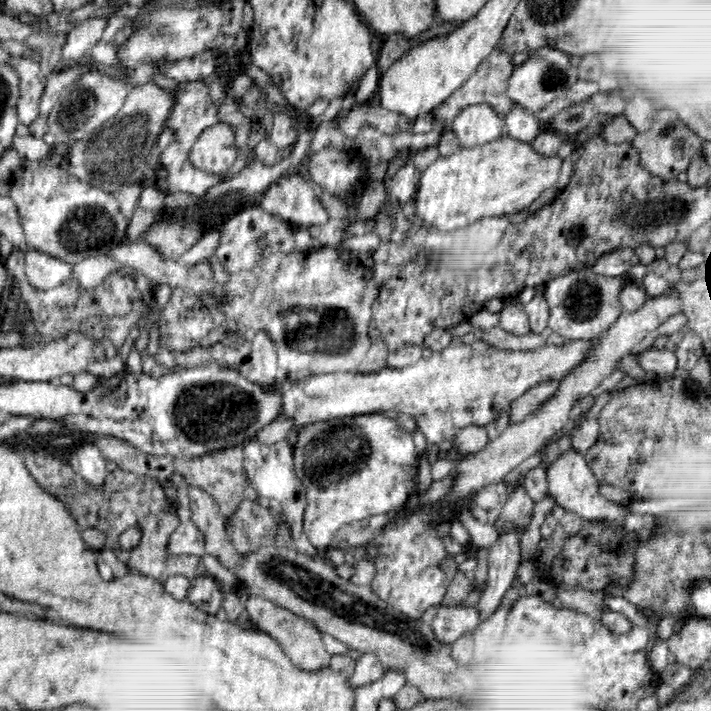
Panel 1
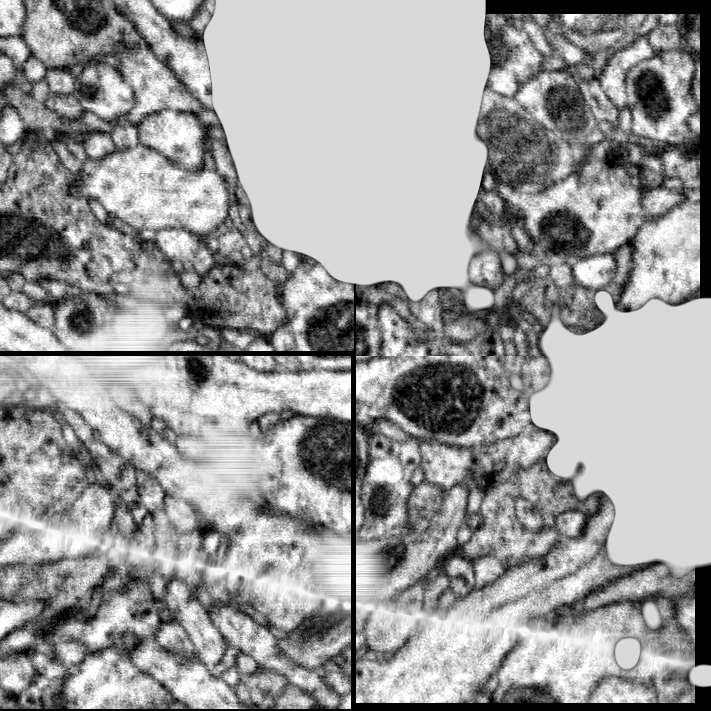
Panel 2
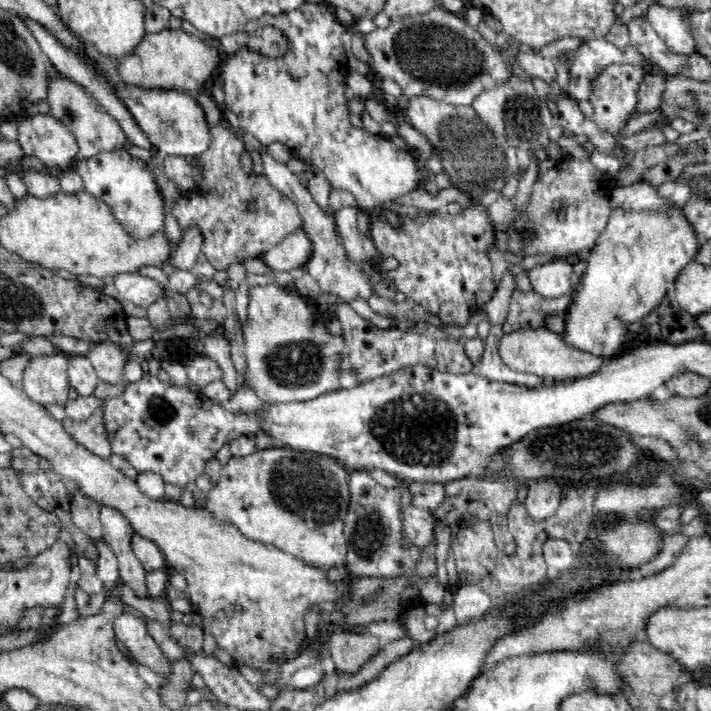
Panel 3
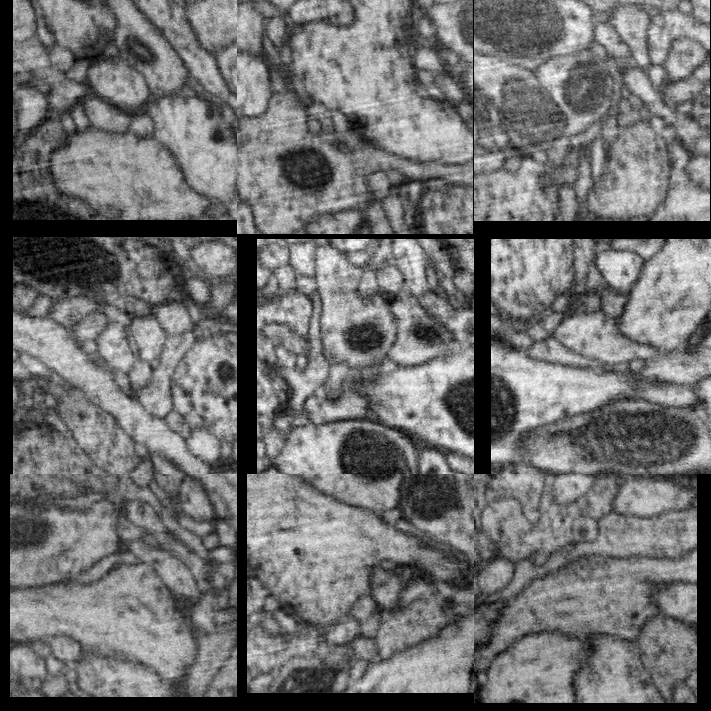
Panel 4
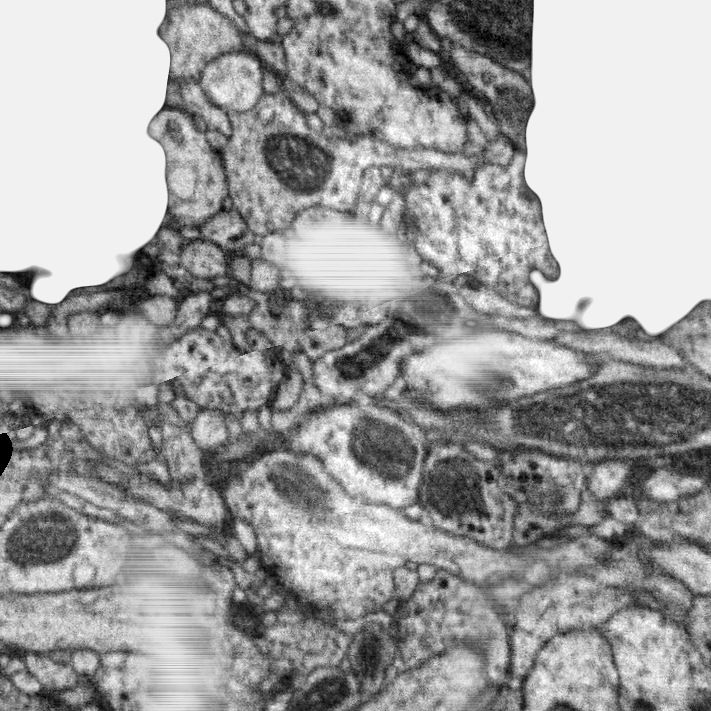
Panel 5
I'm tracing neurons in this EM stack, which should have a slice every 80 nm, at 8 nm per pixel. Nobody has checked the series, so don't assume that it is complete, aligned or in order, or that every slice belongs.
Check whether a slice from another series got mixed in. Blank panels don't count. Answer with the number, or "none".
none

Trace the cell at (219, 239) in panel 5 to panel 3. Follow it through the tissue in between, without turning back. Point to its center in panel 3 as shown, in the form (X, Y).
(184, 258)

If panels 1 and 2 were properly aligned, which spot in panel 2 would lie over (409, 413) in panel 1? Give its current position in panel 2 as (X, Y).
(258, 419)

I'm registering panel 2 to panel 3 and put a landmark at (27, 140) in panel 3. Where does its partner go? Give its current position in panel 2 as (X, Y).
(79, 92)

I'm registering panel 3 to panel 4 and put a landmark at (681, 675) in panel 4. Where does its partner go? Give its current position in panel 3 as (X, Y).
(658, 696)

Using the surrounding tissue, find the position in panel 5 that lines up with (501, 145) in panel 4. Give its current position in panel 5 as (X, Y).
(494, 146)

